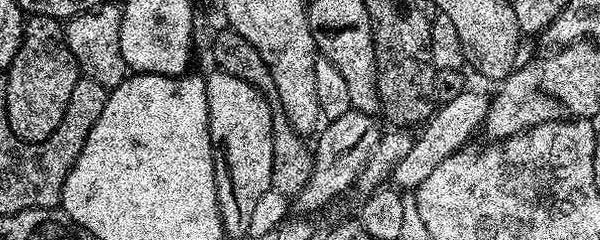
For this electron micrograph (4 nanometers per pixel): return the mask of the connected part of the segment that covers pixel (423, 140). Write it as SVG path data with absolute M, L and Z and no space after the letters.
M466 88L449 103L440 105L418 133L413 148L409 148L405 160L401 160L391 173L390 181L400 191L414 191L415 187L421 185L437 169L437 164L449 160L449 156L453 156L470 143L467 141L474 136L475 129L478 126L480 129L486 123L488 105L488 95L478 94L472 88Z

